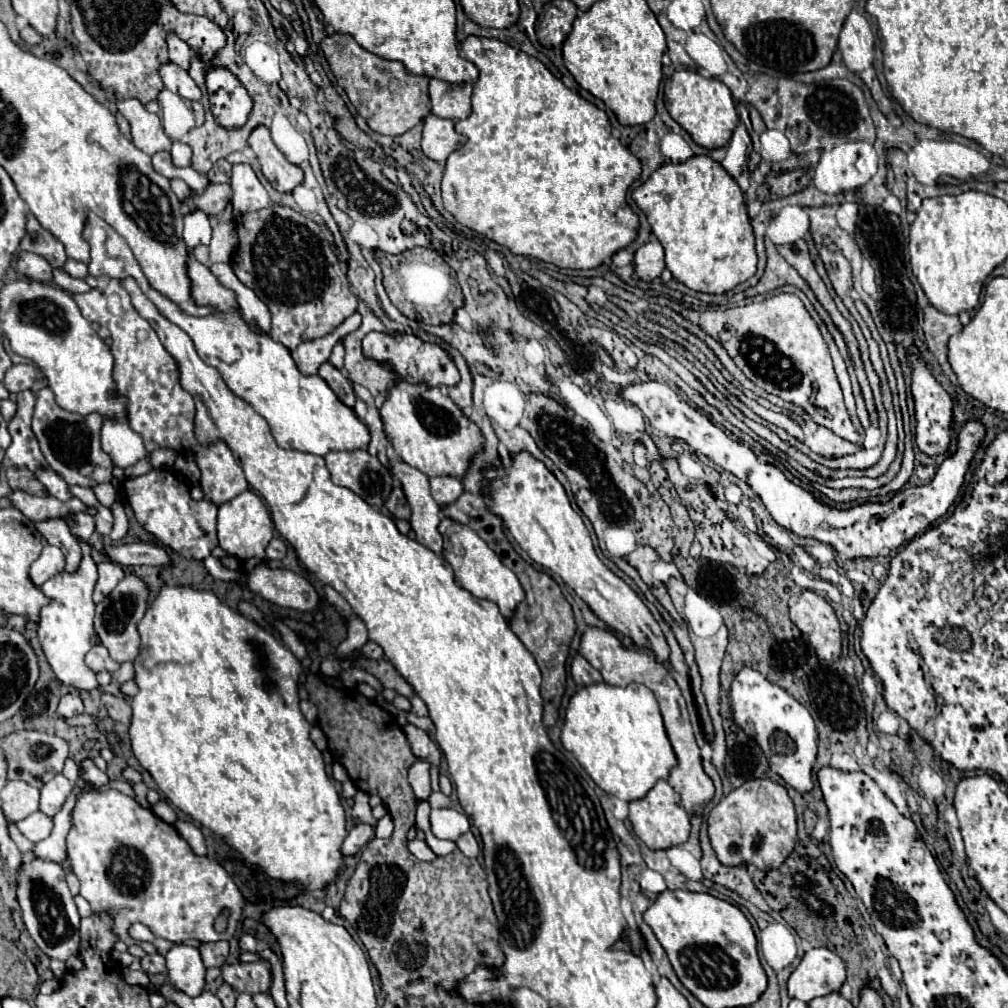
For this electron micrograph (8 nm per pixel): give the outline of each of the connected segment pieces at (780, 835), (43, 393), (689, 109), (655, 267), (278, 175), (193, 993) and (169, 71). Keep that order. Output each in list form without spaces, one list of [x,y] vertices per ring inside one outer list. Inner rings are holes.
[[[752,779],[732,789],[708,815],[708,837],[724,867],[754,863],[760,871],[780,869],[796,845],[796,813],[786,787],[770,779]]]
[[[44,387],[36,391],[36,405],[32,413],[32,431],[40,443],[42,455],[46,463],[68,483],[68,485],[82,485],[82,487],[94,487],[102,481],[112,479],[112,461],[100,447],[100,429],[102,429],[102,417],[98,413],[90,415],[78,415],[62,409],[54,401],[54,393]],[[90,465],[92,473],[82,475],[80,467]]]
[[[676,71],[664,87],[664,101],[670,117],[706,149],[724,147],[738,125],[738,113],[730,89],[718,79],[706,79],[696,71]]]
[[[656,239],[644,243],[642,247],[636,249],[634,269],[642,281],[652,281],[652,279],[660,277],[664,267],[666,267],[664,265],[664,249]]]
[[[260,125],[252,131],[250,139],[248,139],[250,147],[254,149],[258,161],[260,161],[260,169],[262,175],[270,181],[270,185],[280,191],[280,193],[290,193],[294,191],[302,181],[304,181],[304,173],[298,165],[292,165],[274,145],[268,127]]]
[[[174,945],[168,955],[168,981],[188,997],[198,997],[206,989],[206,967],[198,949],[188,945]]]
[[[164,63],[160,67],[160,77],[166,89],[170,89],[172,93],[180,95],[182,99],[188,101],[198,101],[202,97],[198,85],[192,81],[192,77],[188,75],[188,71],[184,71],[182,67],[178,67],[176,63]]]

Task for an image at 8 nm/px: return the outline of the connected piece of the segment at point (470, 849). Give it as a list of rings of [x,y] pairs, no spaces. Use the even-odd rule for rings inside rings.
[[[466,833],[464,837],[460,837],[460,841],[456,841],[458,849],[466,855],[466,857],[476,857],[480,853],[480,847],[478,847],[478,841],[472,833]]]

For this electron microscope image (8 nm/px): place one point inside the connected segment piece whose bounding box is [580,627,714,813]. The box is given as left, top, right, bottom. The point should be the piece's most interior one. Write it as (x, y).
(618, 664)

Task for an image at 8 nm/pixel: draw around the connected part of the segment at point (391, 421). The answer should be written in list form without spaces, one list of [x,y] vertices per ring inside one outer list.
[[[404,379],[394,383],[380,407],[380,419],[384,425],[384,433],[392,441],[392,447],[400,455],[400,459],[420,469],[428,477],[462,477],[472,453],[478,451],[484,443],[484,437],[480,437],[480,429],[476,427],[476,423],[466,419],[458,405],[446,393],[424,383],[414,385]]]

